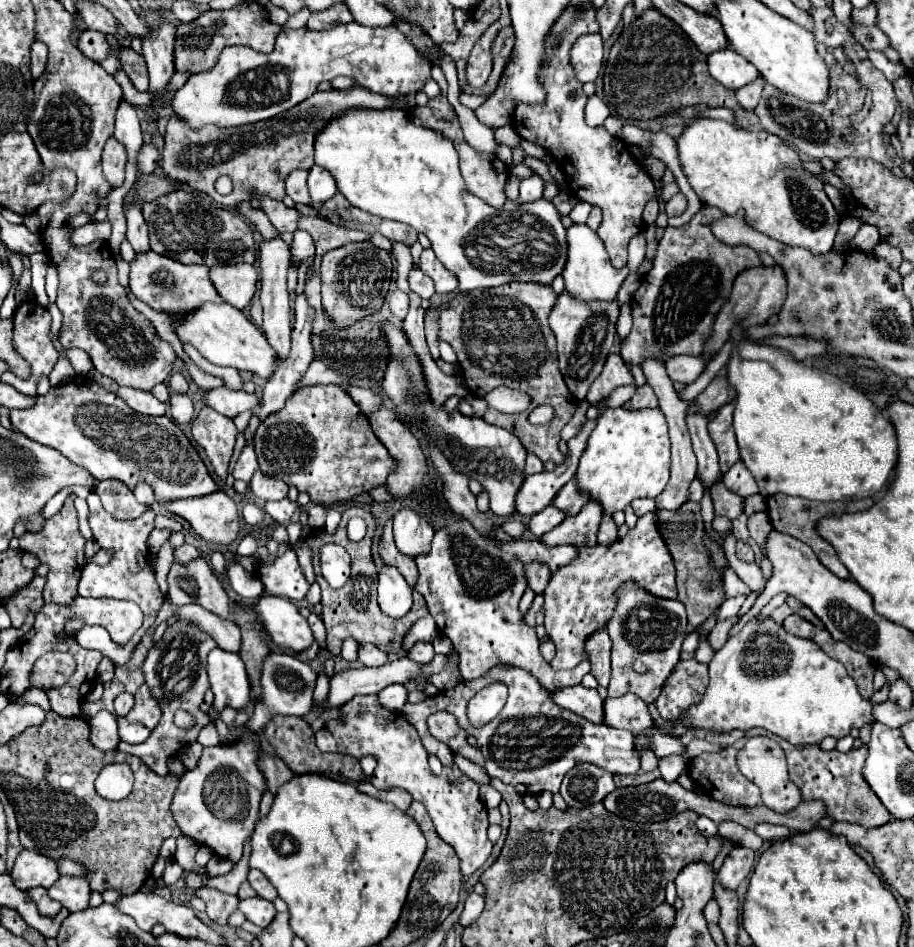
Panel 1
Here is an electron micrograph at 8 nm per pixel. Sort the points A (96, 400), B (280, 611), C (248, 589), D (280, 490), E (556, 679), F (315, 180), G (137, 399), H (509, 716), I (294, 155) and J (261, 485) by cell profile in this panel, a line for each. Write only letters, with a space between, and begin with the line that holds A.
A
B
C
D J
E
F
G
H
I

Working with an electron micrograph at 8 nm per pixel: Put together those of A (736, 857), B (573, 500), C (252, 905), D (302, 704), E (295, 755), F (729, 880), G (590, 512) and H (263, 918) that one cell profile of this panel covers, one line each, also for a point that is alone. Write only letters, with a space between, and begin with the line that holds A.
A F
B
C H
D
E
G

